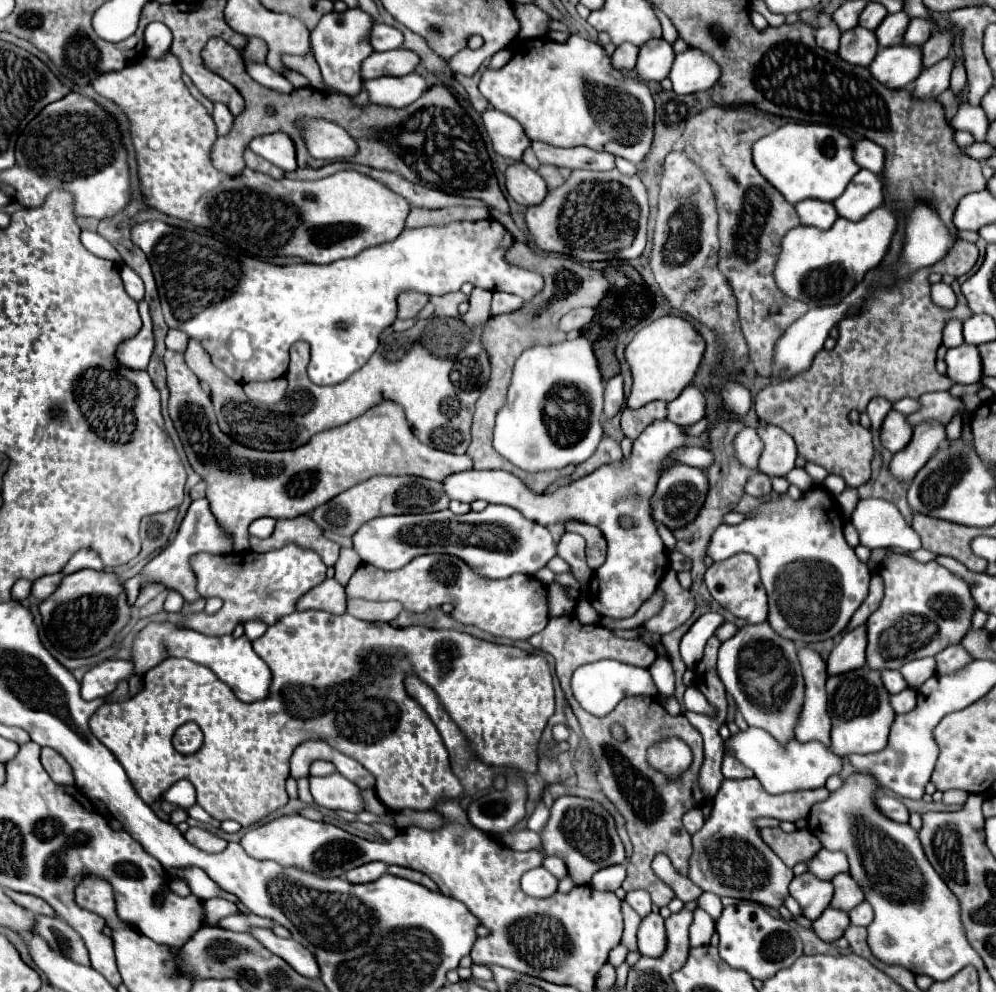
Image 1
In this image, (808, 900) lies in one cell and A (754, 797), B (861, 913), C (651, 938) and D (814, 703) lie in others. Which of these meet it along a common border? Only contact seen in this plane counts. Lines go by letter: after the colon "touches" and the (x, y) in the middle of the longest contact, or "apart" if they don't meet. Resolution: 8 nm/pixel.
A: touches (788, 886)
B: apart
C: apart
D: apart

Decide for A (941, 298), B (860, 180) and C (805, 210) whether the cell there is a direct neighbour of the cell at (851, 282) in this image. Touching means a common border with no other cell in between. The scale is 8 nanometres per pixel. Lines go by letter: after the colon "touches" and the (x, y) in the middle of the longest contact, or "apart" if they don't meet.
A: apart
B: touches (862, 217)
C: touches (817, 228)

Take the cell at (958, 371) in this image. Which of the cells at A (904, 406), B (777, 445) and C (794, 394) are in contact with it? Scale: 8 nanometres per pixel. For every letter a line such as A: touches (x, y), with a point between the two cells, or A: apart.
A: apart
B: apart
C: touches (948, 378)

